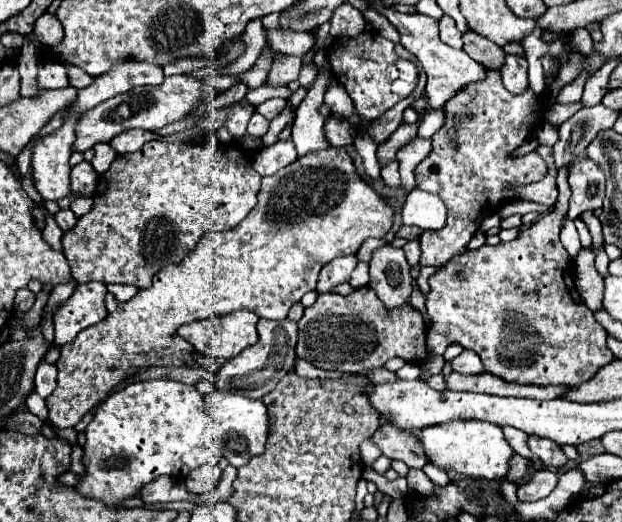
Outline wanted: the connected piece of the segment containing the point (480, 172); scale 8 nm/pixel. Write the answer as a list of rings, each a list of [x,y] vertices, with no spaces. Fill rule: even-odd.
[[[485,69],[485,79],[467,83],[445,105],[445,123],[431,137],[431,153],[415,167],[417,187],[435,193],[447,207],[447,223],[439,231],[423,231],[421,265],[441,267],[453,255],[465,251],[469,239],[479,229],[481,219],[491,215],[503,199],[509,197],[509,185],[523,185],[543,179],[545,173],[521,173],[519,167],[509,165],[511,151],[521,147],[531,133],[543,123],[545,93],[535,93],[527,87],[521,95],[509,93],[503,85],[499,69]],[[537,105],[537,111],[535,107]],[[529,109],[529,111],[527,111]]]

